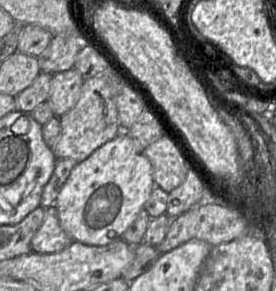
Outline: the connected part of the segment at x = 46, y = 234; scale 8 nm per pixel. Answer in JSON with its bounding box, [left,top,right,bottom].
[31,206,72,254]

